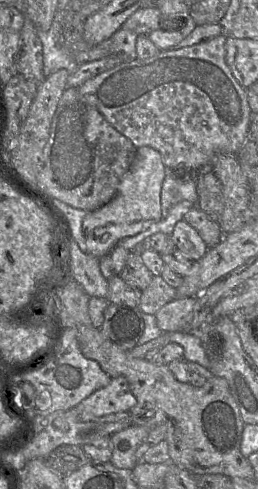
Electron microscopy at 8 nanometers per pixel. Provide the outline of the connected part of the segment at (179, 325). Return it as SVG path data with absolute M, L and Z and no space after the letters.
M196 297L176 298L165 304L156 314L156 323L163 333L187 332L193 319Z

